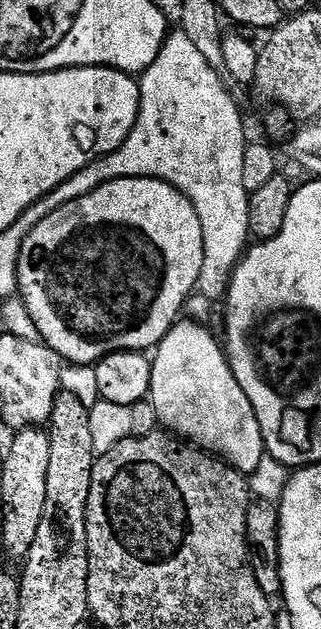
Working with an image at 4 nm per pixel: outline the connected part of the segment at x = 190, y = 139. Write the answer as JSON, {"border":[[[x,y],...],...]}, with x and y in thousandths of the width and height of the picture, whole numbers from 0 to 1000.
{"border":[[[564,43],[536,45],[508,64],[489,94],[439,119],[427,196],[414,208],[402,208],[389,227],[377,227],[371,237],[355,237],[324,250],[299,250],[290,259],[277,259],[252,272],[202,285],[202,291],[153,304],[153,310],[140,310],[112,323],[109,339],[153,342],[146,332],[178,335],[171,326],[190,329],[184,320],[215,323],[209,307],[221,307],[221,294],[271,294],[271,302],[290,304],[352,285],[405,281],[474,281],[526,291],[551,304],[564,304],[564,310],[586,313],[601,323],[601,335],[614,335],[614,348],[626,348],[639,418],[626,418],[617,471],[632,471],[645,479],[692,480],[707,471],[720,440],[776,394],[782,369],[769,321],[776,310],[763,304],[763,240],[776,219],[757,207],[757,186],[745,181],[745,167],[707,143],[710,130],[695,130],[682,122],[692,122],[685,111],[651,107],[639,87],[614,81],[614,73],[592,65],[589,56],[576,56]]]}

